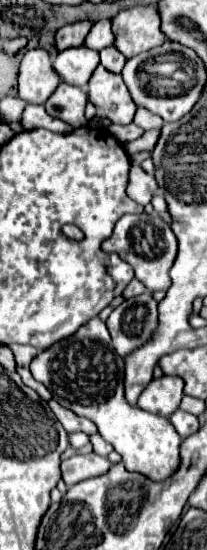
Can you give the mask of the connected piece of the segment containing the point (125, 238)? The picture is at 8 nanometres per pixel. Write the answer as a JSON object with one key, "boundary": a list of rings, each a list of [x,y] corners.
{"boundary":[[[146,212],[142,214],[126,214],[116,222],[116,228],[108,240],[102,242],[104,252],[116,252],[124,262],[128,262],[134,268],[136,278],[150,290],[168,290],[172,280],[168,270],[174,264],[176,258],[176,236],[172,228],[158,216],[150,216]]]}

